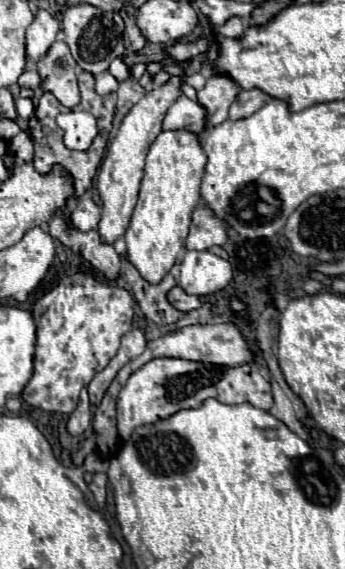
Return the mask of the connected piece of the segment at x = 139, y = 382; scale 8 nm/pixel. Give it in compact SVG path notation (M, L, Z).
M165 359L165 361L157 361L155 365L155 361L149 361L141 369L137 369L119 391L119 397L117 397L119 435L123 441L127 441L135 427L169 419L173 413L181 409L201 407L201 403L209 397L225 405L251 403L265 411L269 411L273 405L269 381L251 365L217 367L211 363L197 363L197 361L185 361L185 359Z

